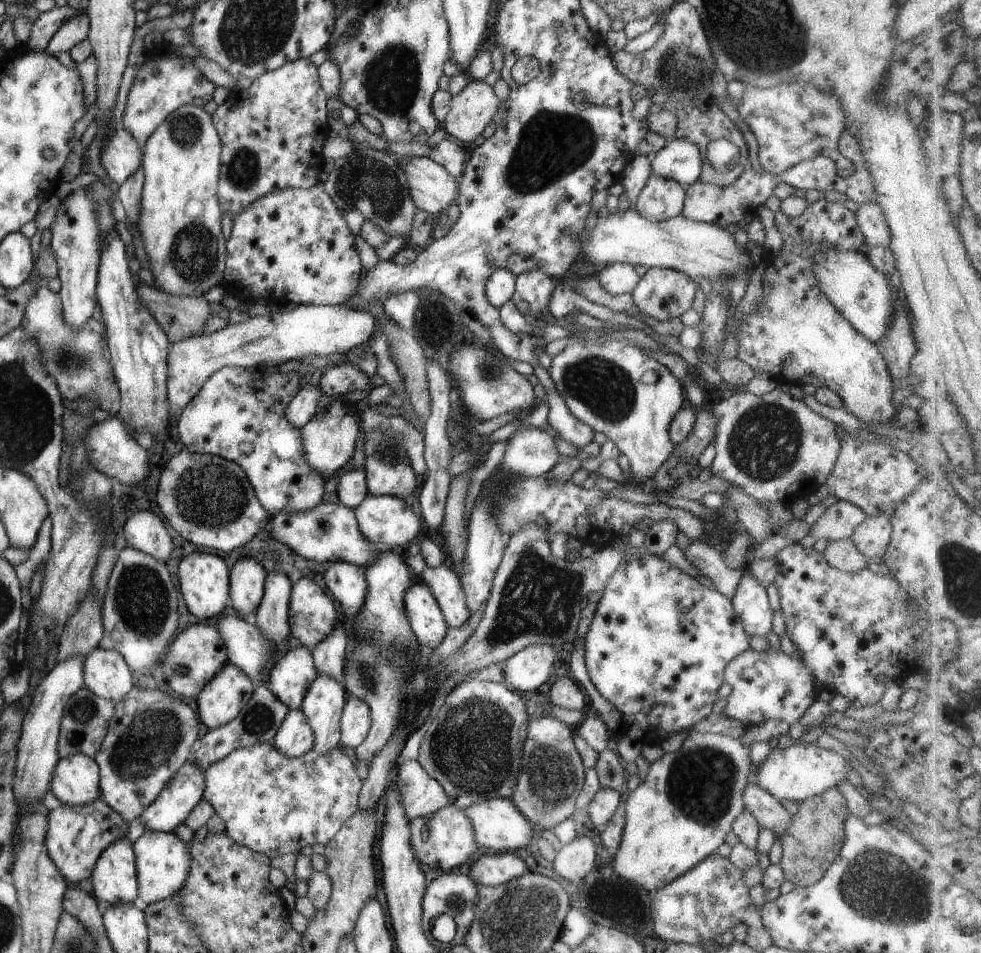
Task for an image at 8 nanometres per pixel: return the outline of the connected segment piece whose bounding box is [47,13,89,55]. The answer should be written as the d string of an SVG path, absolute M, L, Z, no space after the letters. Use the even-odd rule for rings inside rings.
M78 13L63 23L58 35L48 44L47 52L56 55L58 52L70 51L72 46L85 40L88 34L89 17L86 13Z

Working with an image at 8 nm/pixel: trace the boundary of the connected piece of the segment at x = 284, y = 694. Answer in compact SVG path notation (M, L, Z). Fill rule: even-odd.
M295 643L273 664L264 685L286 707L300 709L307 689L317 674L311 650Z

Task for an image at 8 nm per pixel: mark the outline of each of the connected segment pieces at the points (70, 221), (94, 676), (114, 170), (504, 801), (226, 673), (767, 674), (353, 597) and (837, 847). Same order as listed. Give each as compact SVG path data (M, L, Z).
M80 188L62 200L56 218L51 225L51 250L54 252L62 290L59 292L63 305L63 320L70 329L80 329L93 316L98 315L97 287L101 240L97 226L95 208L97 205Z
M96 647L84 662L85 687L96 696L117 703L135 685L135 677L122 654Z
M120 128L101 148L101 164L110 179L122 185L142 167L143 148L134 136Z
M494 798L478 802L463 812L473 825L477 844L490 848L495 853L512 853L528 846L530 840L536 840L535 827L518 811L511 798Z
M227 662L196 697L199 721L208 729L216 729L235 720L255 688L240 668Z
M770 646L762 654L749 649L734 658L726 666L724 681L732 687L732 694L722 713L738 719L746 728L769 719L784 720L788 726L798 721L816 700L814 687L818 685L798 652L788 655Z
M336 562L328 564L329 568L324 574L326 585L334 599L340 604L346 620L351 627L355 617L362 611L366 603L367 579L362 566Z
M836 787L822 795L806 798L799 805L791 826L780 836L783 852L779 865L786 880L798 887L808 887L821 880L833 861L837 860L845 844L845 821L850 812L844 796Z

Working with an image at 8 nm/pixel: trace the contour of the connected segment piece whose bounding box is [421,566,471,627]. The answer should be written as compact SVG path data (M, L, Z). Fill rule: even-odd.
M446 566L428 567L422 572L423 582L430 588L448 627L461 627L471 613L465 604L458 572Z

